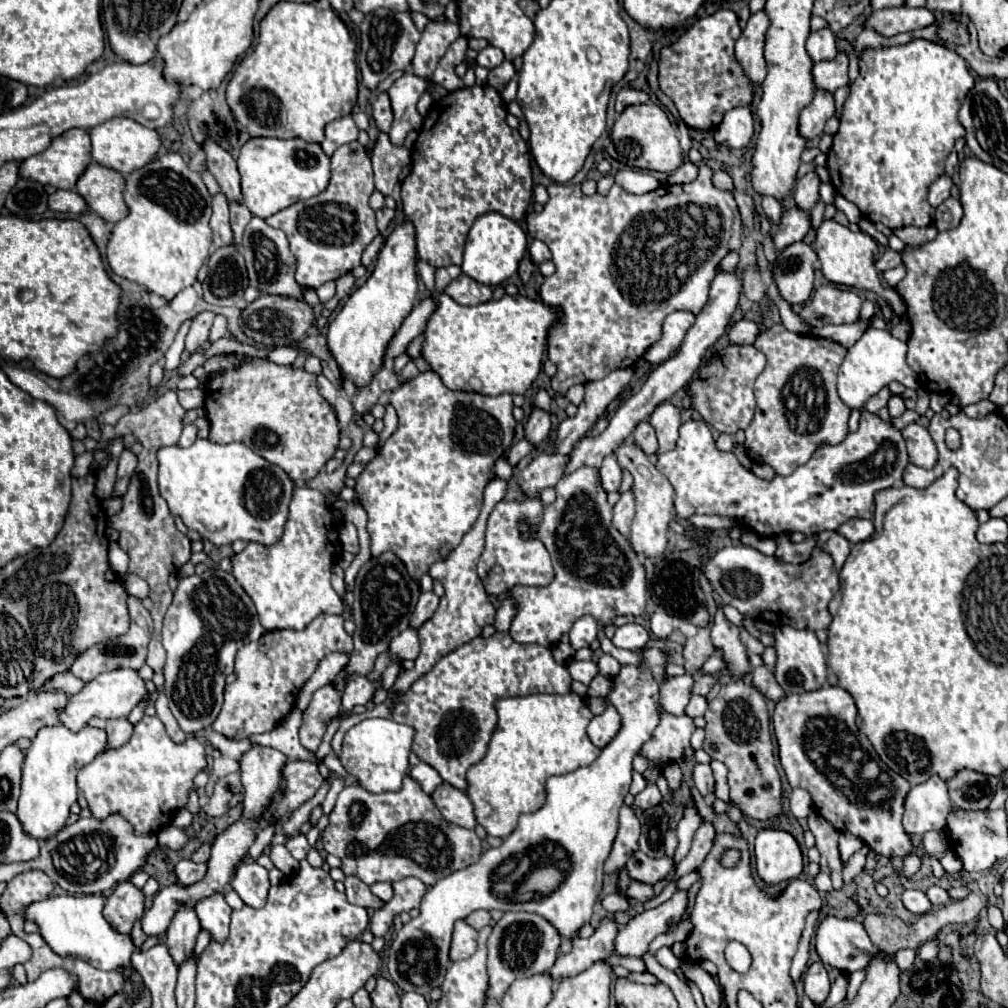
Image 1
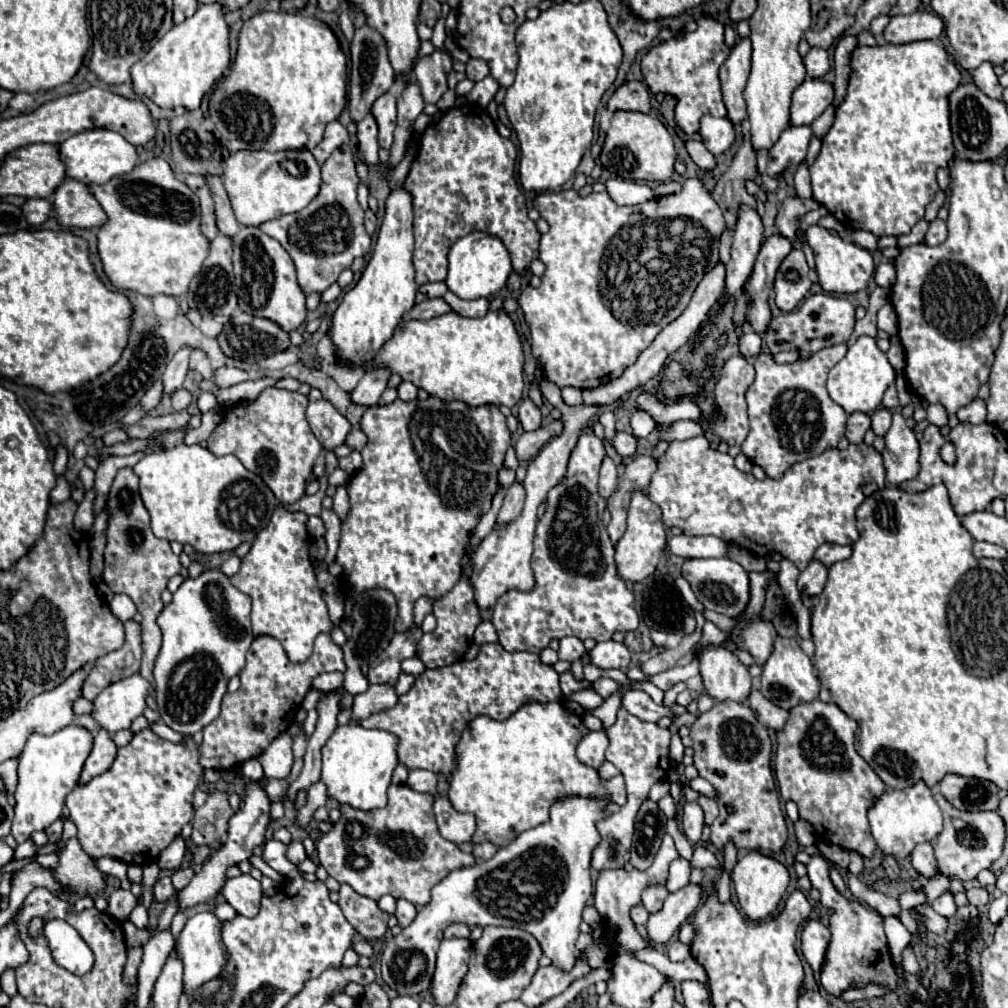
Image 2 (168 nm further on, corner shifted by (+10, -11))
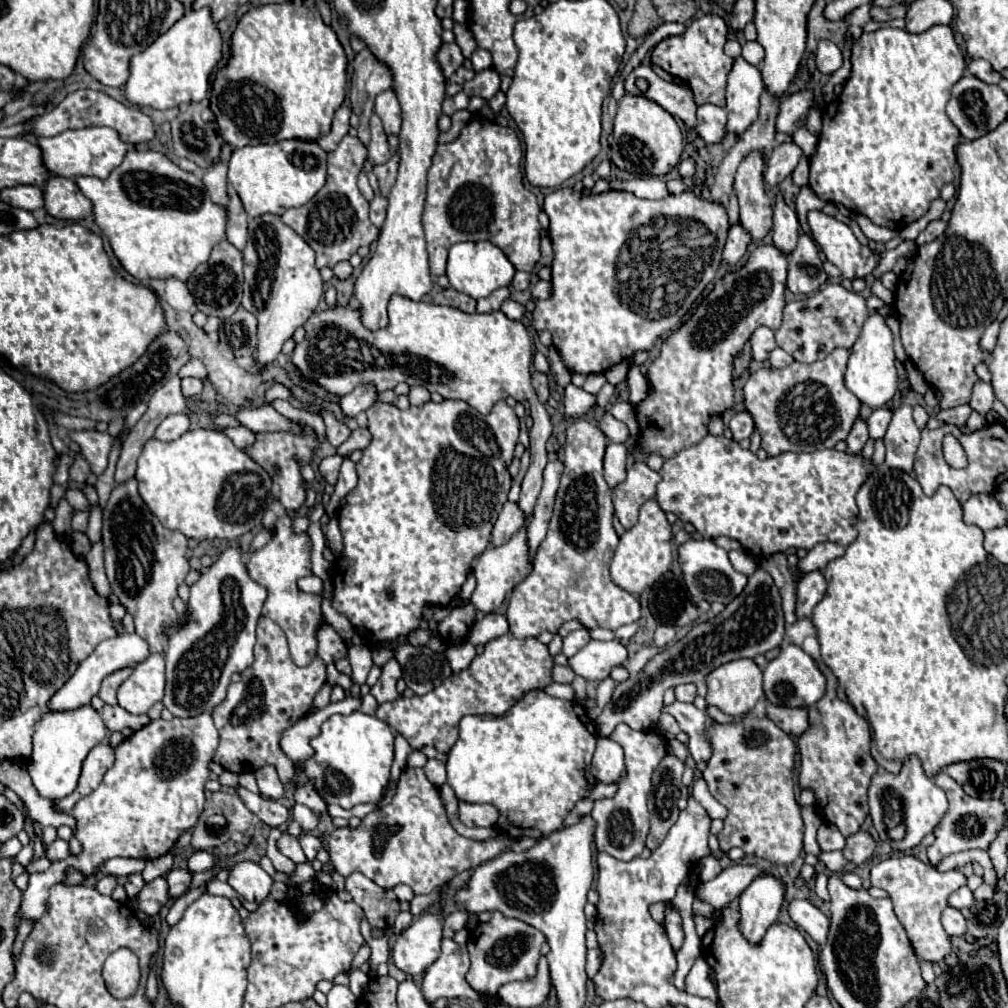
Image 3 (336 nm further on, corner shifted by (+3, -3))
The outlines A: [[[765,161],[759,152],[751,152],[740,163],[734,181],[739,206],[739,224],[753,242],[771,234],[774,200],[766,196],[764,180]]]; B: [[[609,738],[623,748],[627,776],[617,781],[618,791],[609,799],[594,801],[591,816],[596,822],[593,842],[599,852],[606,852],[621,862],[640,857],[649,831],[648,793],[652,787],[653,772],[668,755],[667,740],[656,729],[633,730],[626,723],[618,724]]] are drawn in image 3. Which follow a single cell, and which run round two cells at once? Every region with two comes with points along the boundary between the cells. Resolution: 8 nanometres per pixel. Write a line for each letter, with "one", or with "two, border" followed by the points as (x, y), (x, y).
A: one
B: one

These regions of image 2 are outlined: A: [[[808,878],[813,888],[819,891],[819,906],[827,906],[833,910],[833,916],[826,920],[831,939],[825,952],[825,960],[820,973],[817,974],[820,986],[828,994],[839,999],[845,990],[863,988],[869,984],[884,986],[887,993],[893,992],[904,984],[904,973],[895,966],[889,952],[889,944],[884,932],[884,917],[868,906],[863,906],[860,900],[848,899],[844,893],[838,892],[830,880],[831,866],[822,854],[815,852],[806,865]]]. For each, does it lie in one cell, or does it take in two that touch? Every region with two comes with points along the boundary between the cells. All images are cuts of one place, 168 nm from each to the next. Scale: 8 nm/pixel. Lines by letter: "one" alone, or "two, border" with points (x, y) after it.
A: one

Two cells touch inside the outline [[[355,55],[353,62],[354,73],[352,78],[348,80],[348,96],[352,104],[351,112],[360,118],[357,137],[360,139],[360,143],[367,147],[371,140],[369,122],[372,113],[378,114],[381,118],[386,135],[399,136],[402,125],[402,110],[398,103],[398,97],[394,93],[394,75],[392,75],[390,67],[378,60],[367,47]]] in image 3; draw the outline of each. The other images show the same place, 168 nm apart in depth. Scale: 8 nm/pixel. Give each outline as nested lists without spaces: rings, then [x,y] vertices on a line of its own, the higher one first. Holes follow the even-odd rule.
[[[367,47],[355,55],[354,73],[348,80],[348,96],[351,112],[360,118],[357,137],[367,147],[371,140],[369,122],[374,113],[375,98],[381,92],[393,89],[394,75],[390,67],[378,60]]]
[[[394,89],[386,90],[376,96],[374,113],[381,118],[386,135],[399,136],[402,125],[402,110]]]

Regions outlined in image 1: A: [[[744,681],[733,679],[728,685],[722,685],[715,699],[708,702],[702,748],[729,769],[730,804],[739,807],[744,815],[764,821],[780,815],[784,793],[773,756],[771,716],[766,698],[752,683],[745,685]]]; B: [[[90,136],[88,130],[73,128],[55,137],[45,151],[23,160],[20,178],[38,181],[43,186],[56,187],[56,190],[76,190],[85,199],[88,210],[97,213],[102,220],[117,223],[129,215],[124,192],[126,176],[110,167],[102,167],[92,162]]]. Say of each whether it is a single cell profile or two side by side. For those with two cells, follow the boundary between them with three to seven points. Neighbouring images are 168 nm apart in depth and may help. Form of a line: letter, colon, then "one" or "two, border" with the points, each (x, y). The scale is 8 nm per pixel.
A: one
B: two, border (92, 162), (78, 177), (75, 183), (76, 189)

